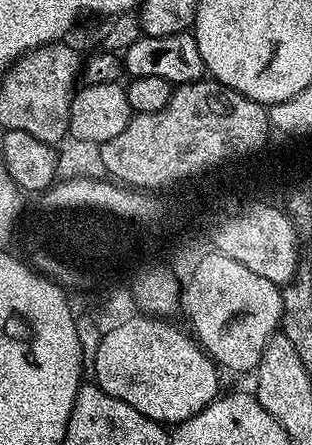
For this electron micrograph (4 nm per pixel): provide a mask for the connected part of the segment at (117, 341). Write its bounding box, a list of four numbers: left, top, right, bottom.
[93,315,220,427]

